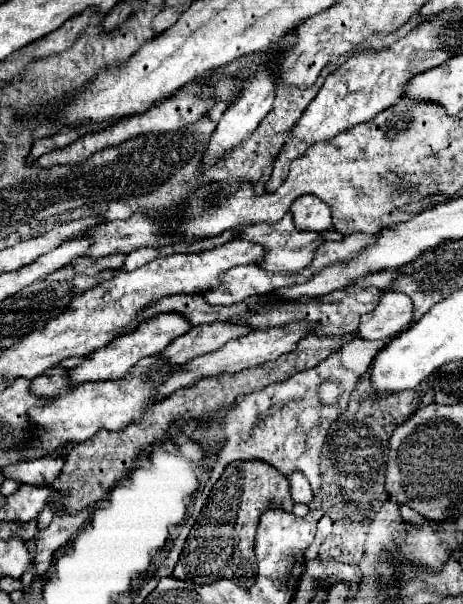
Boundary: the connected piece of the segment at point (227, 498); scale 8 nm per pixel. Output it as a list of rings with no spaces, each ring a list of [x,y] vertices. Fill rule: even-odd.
[[[260,460],[232,462],[212,488],[196,524],[190,530],[172,576],[194,584],[232,578],[236,586],[250,588],[256,580],[258,568],[254,558],[254,536],[260,516],[272,508],[292,512],[292,506],[288,480],[276,468]]]

